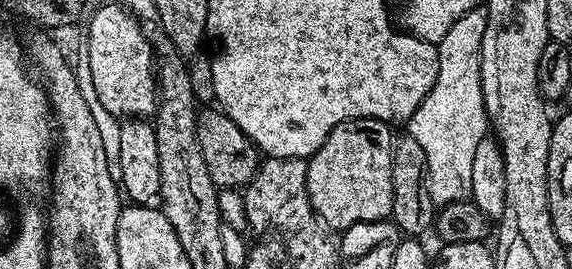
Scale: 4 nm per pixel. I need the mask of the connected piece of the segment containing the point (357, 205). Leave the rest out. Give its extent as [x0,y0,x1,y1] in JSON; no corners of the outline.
[307,118,393,229]

